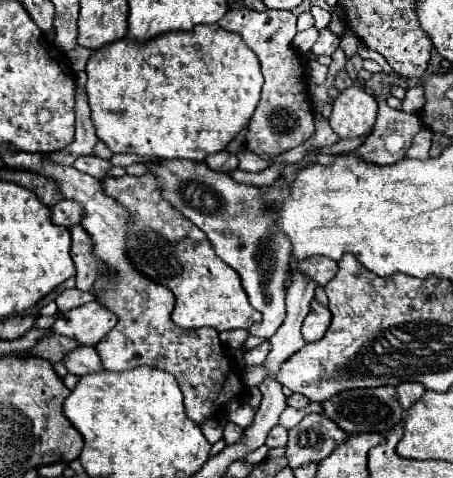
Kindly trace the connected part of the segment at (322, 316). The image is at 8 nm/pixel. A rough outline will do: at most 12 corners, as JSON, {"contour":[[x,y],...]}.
{"contour":[[313,300],[301,328],[307,342],[319,340],[331,322],[329,308]]}

